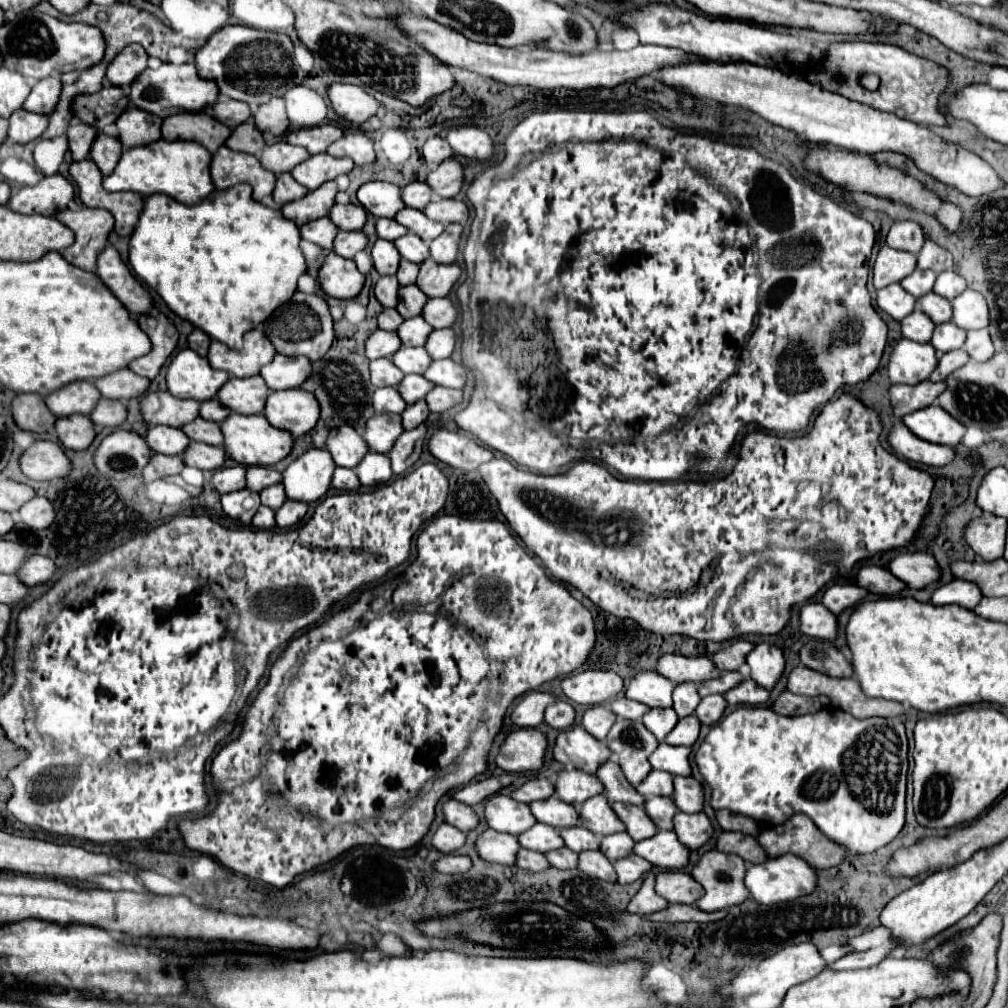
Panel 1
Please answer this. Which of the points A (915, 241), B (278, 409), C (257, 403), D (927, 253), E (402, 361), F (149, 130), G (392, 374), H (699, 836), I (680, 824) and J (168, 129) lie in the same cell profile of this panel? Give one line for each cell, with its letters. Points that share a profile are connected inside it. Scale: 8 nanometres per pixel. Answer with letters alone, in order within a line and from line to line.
A
B
C
D
E
F
G
H I
J

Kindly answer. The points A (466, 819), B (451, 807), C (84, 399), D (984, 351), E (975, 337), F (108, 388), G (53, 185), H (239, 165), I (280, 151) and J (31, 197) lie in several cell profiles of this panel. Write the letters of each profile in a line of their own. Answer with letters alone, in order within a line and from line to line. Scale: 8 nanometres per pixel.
A B
C
D E
F
G J
H
I

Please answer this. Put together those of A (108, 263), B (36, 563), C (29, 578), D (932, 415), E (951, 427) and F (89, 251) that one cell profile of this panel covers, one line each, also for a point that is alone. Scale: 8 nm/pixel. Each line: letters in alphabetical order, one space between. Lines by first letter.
A
B C
D E
F

